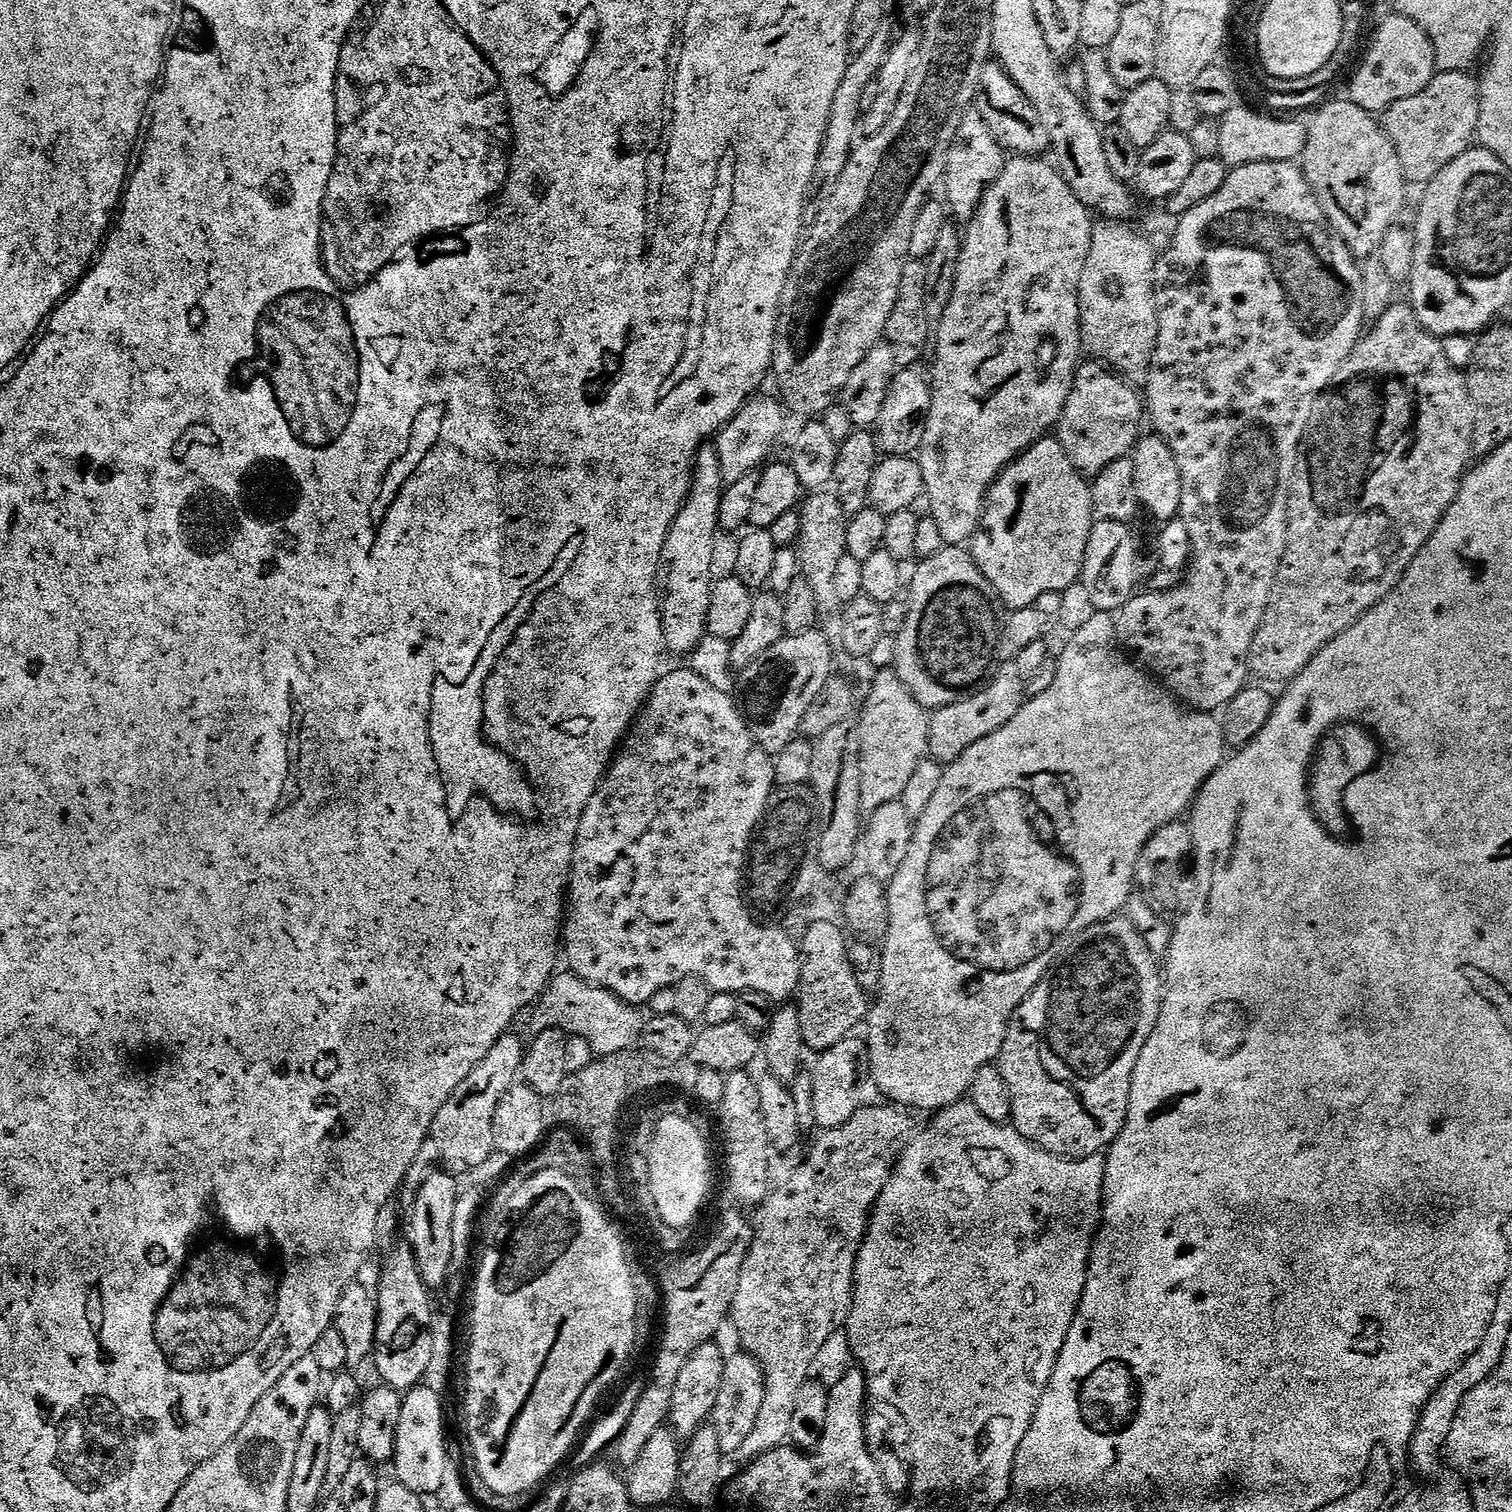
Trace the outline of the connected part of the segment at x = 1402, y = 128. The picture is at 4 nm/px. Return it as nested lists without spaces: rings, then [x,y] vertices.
[[[1468,70],[1437,71],[1436,77],[1430,86],[1426,86],[1426,90],[1422,90],[1422,94],[1414,94],[1414,98],[1402,98],[1402,102],[1394,102],[1394,106],[1382,113],[1382,127],[1392,139],[1396,153],[1400,155],[1405,173],[1412,175],[1413,172],[1421,182],[1431,180],[1450,162],[1454,162],[1454,158],[1469,151],[1477,139],[1480,126],[1480,85],[1477,77],[1472,77],[1470,73]]]

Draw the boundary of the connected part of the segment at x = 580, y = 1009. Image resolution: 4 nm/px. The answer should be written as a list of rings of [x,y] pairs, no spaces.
[[[582,987],[584,988],[577,992],[573,1002],[570,1000],[554,1000],[551,991],[546,990],[529,1011],[532,1031],[539,1032],[559,1028],[571,1035],[582,1036],[590,1042],[593,1052],[598,1056],[609,1056],[612,1053],[629,1051],[635,1045],[633,1044],[635,1040],[637,1043],[642,1034],[641,1024],[643,1020],[639,1013],[641,1011],[635,1007],[626,1006],[623,1007],[622,1012],[612,1012],[608,1019],[603,1020],[606,1016],[605,1012],[600,1010],[604,1006],[602,1002],[603,993],[596,988]]]

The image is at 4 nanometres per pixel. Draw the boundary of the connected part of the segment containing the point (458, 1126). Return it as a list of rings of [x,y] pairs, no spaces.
[[[515,1031],[505,1032],[497,1044],[490,1046],[486,1058],[474,1066],[474,1070],[450,1094],[450,1098],[438,1110],[434,1122],[424,1140],[422,1150],[418,1150],[414,1167],[408,1172],[408,1180],[414,1182],[427,1168],[435,1164],[445,1164],[448,1168],[465,1168],[471,1170],[486,1162],[493,1154],[496,1143],[494,1142],[494,1122],[498,1114],[498,1106],[510,1089],[517,1083],[524,1066],[526,1044],[515,1036]]]

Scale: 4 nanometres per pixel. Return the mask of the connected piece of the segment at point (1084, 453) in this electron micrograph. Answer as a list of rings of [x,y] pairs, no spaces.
[[[1084,363],[1077,367],[1058,425],[1060,445],[1066,450],[1076,471],[1092,478],[1135,449],[1142,436],[1140,423],[1146,420],[1146,404],[1141,393],[1139,396],[1122,377],[1115,376],[1120,374],[1109,368]]]

